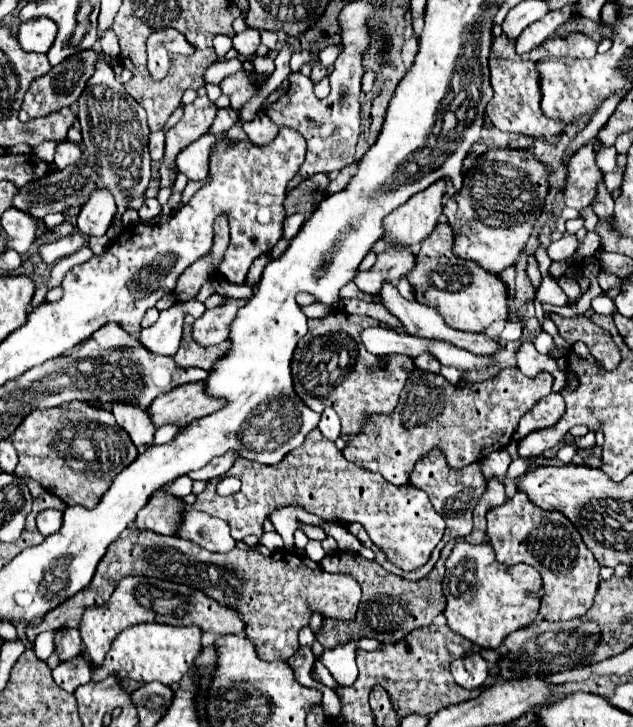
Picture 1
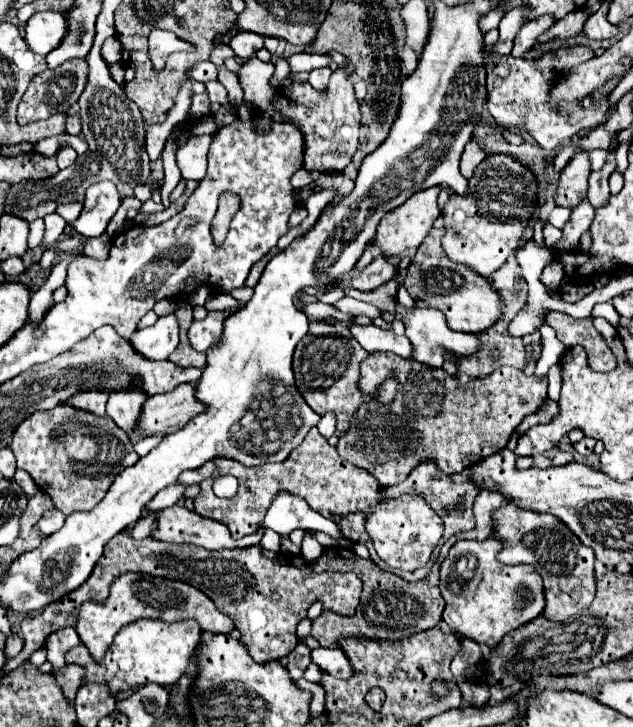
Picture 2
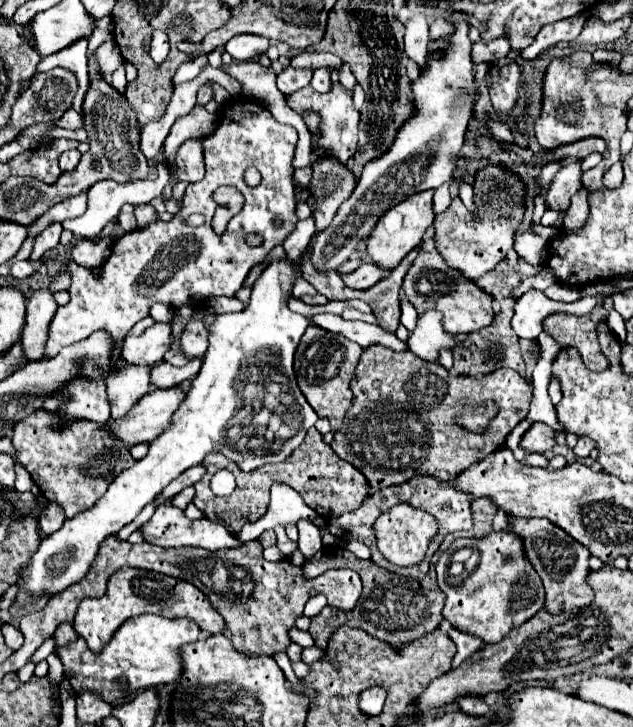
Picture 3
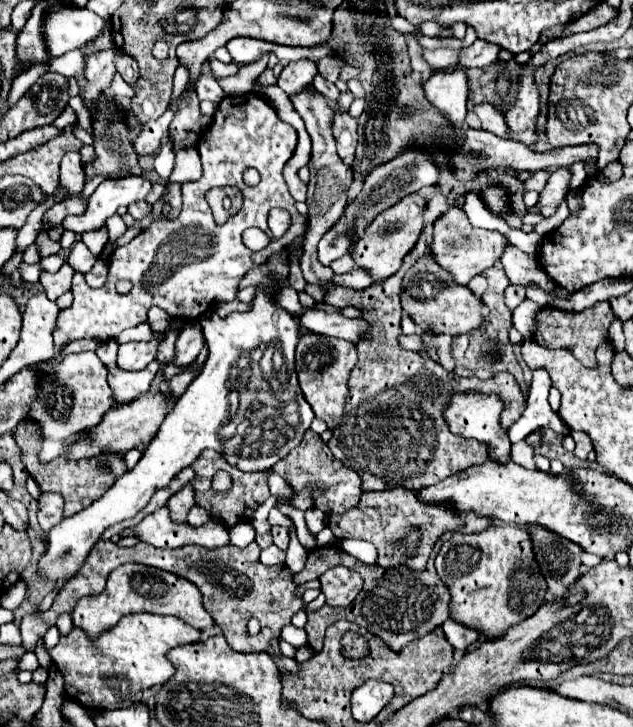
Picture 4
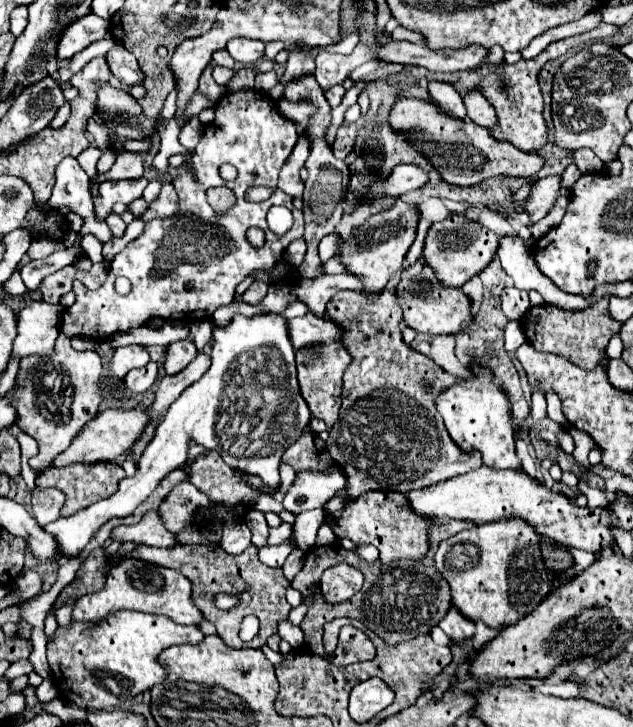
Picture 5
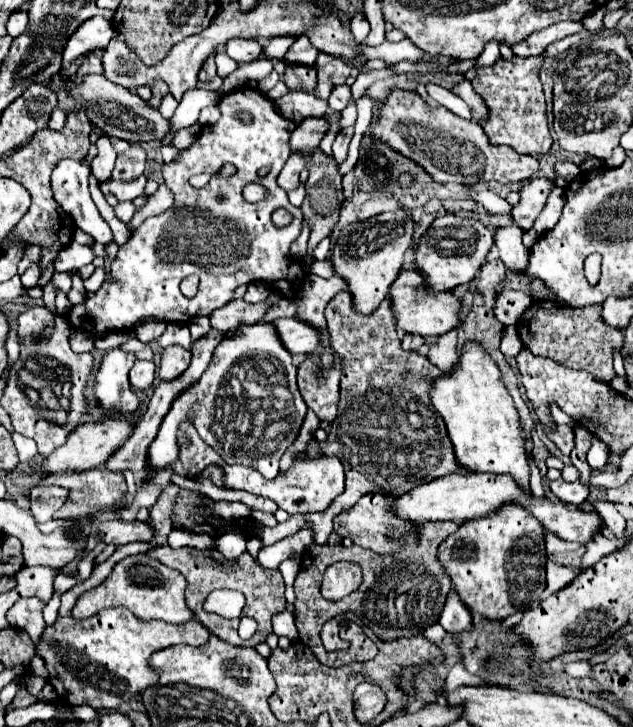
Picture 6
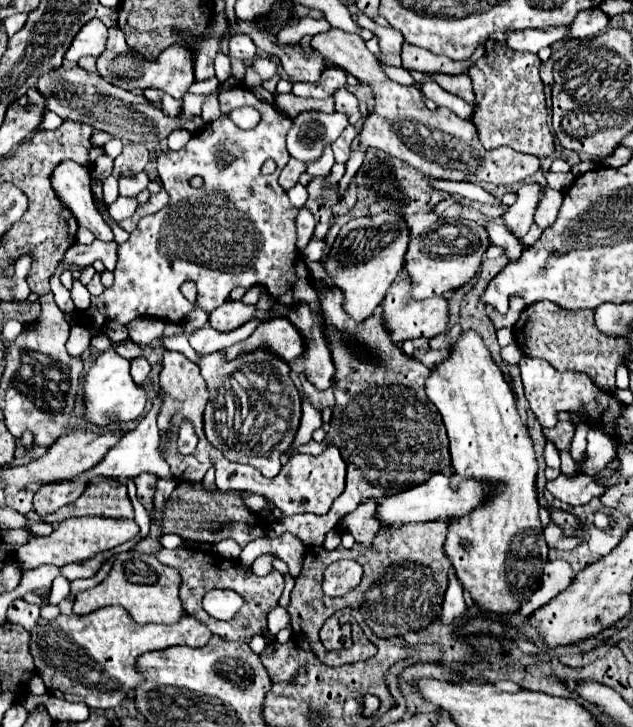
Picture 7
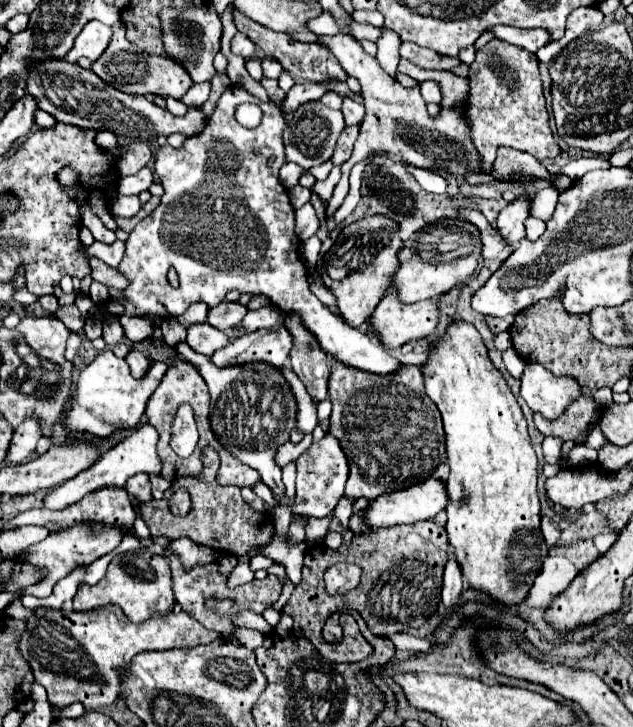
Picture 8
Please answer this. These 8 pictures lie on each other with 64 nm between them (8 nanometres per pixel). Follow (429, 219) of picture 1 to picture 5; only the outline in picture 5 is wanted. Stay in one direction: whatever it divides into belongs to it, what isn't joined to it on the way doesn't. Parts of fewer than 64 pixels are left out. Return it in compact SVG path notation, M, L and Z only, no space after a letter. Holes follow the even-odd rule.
M396 200L396 204L390 210L384 210L380 214L370 216L354 234L350 240L344 240L340 246L340 262L346 264L348 272L362 276L364 280L364 290L370 294L376 294L384 290L388 280L402 270L404 256L408 248L412 246L416 238L420 222L420 212L416 206Z

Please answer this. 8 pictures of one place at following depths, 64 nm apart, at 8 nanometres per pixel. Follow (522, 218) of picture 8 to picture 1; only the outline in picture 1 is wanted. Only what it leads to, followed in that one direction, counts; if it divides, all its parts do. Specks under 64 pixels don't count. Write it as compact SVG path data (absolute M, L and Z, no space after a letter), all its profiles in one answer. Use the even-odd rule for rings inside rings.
M596 140L584 144L568 162L568 180L564 190L566 206L582 210L590 206L596 198L598 182L604 178L604 172L596 164L596 154L602 148Z

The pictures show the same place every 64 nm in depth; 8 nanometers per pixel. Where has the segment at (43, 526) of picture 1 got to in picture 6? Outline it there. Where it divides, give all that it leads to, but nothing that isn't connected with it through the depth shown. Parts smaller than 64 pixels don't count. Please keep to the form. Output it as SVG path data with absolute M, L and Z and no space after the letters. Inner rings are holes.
M34 486L30 492L30 512L36 522L48 522L54 512L68 500L68 490L60 486Z

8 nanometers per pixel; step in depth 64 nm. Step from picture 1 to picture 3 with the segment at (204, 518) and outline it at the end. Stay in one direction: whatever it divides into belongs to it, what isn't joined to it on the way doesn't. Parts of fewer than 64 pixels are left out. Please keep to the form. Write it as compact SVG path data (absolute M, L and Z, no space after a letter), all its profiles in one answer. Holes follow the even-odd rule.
M168 504L168 506L158 506L154 516L146 522L146 526L142 526L144 538L156 546L162 548L180 548L180 546L196 546L196 548L204 548L210 552L216 552L220 548L238 548L242 542L238 538L234 538L222 524L216 524L208 518L200 518L200 520L190 520L184 510Z

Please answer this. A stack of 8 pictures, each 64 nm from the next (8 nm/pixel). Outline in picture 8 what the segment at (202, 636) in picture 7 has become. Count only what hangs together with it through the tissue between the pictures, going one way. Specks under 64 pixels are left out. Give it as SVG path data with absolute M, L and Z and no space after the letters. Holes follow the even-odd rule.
M104 606L88 612L38 608L20 638L20 652L30 662L36 682L46 688L50 704L66 706L82 702L86 710L100 710L112 706L120 698L122 674L136 654L146 650L192 648L210 644L216 638L216 632L206 630L182 610L172 612L168 620L134 624L124 616L120 606Z

